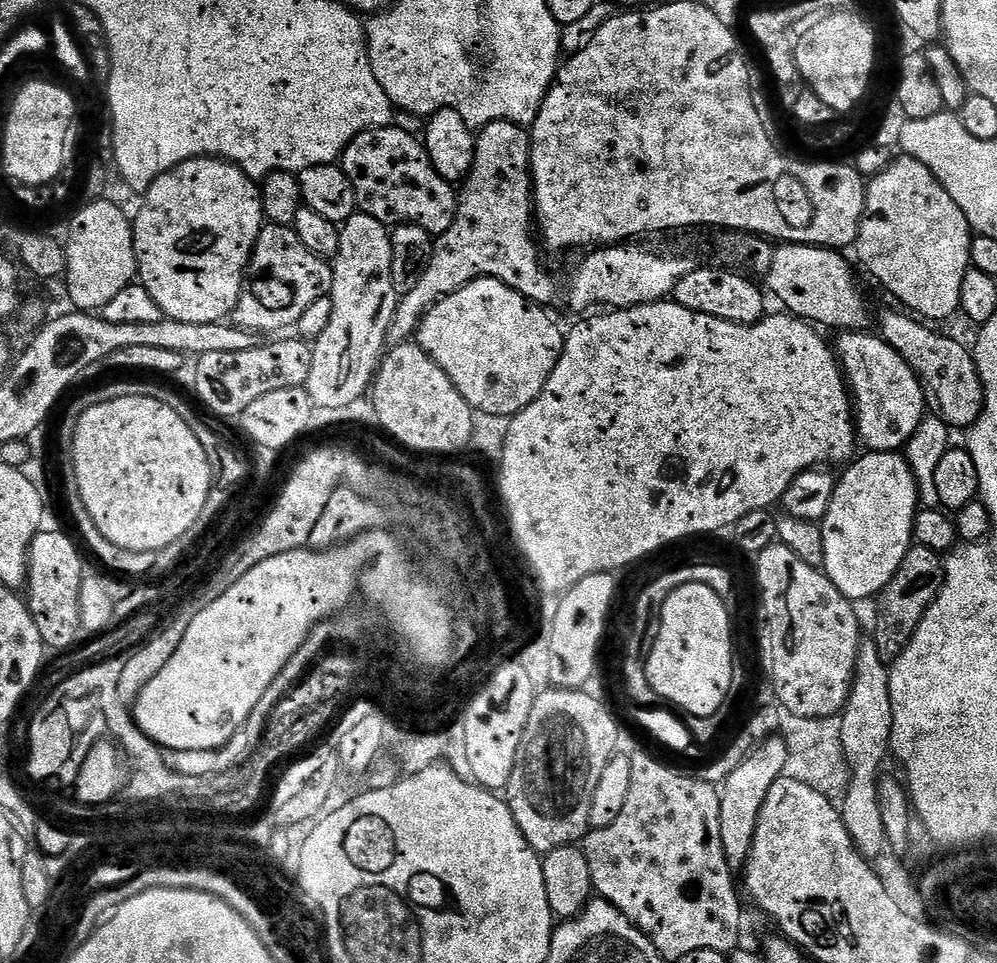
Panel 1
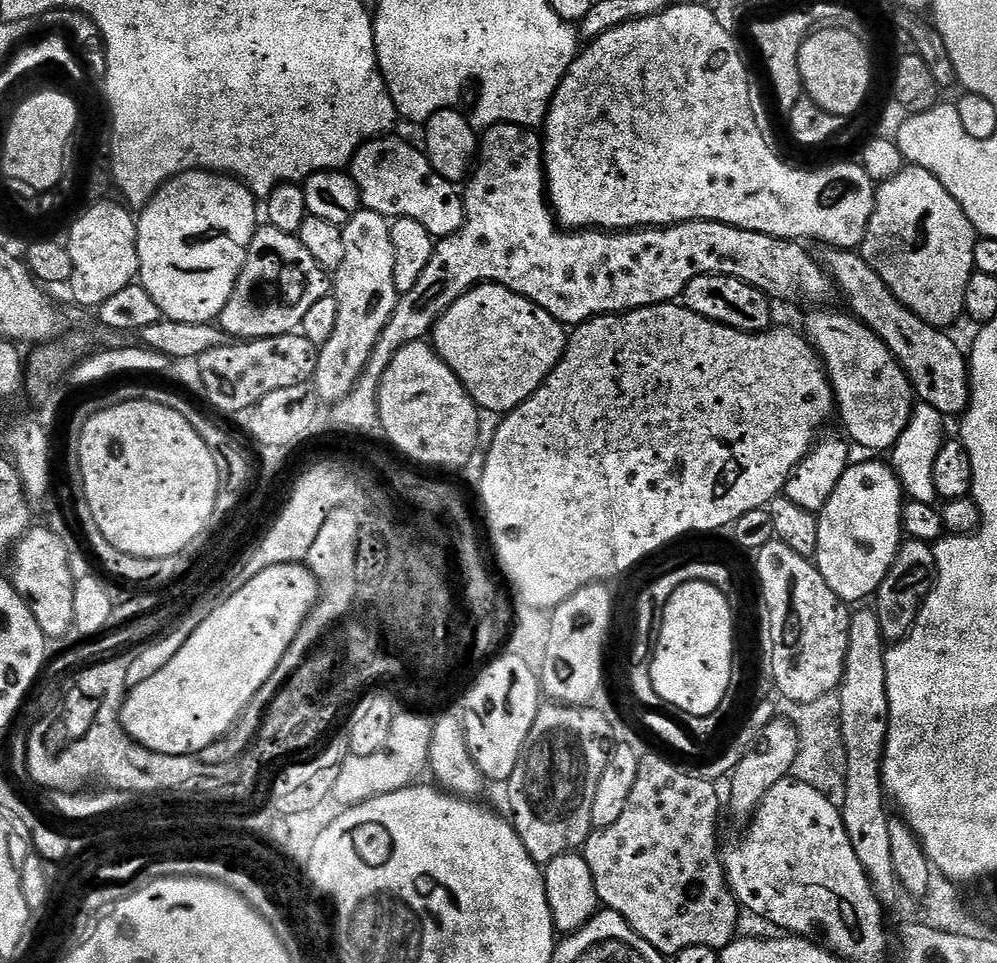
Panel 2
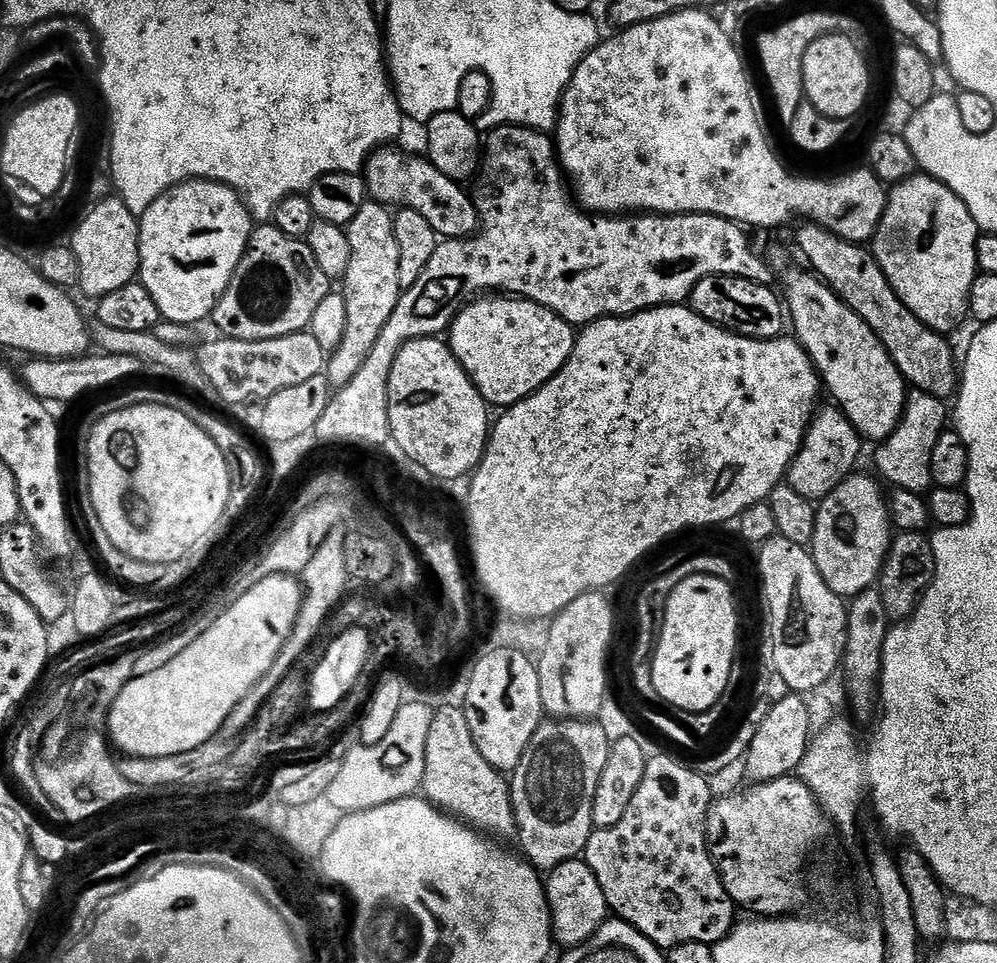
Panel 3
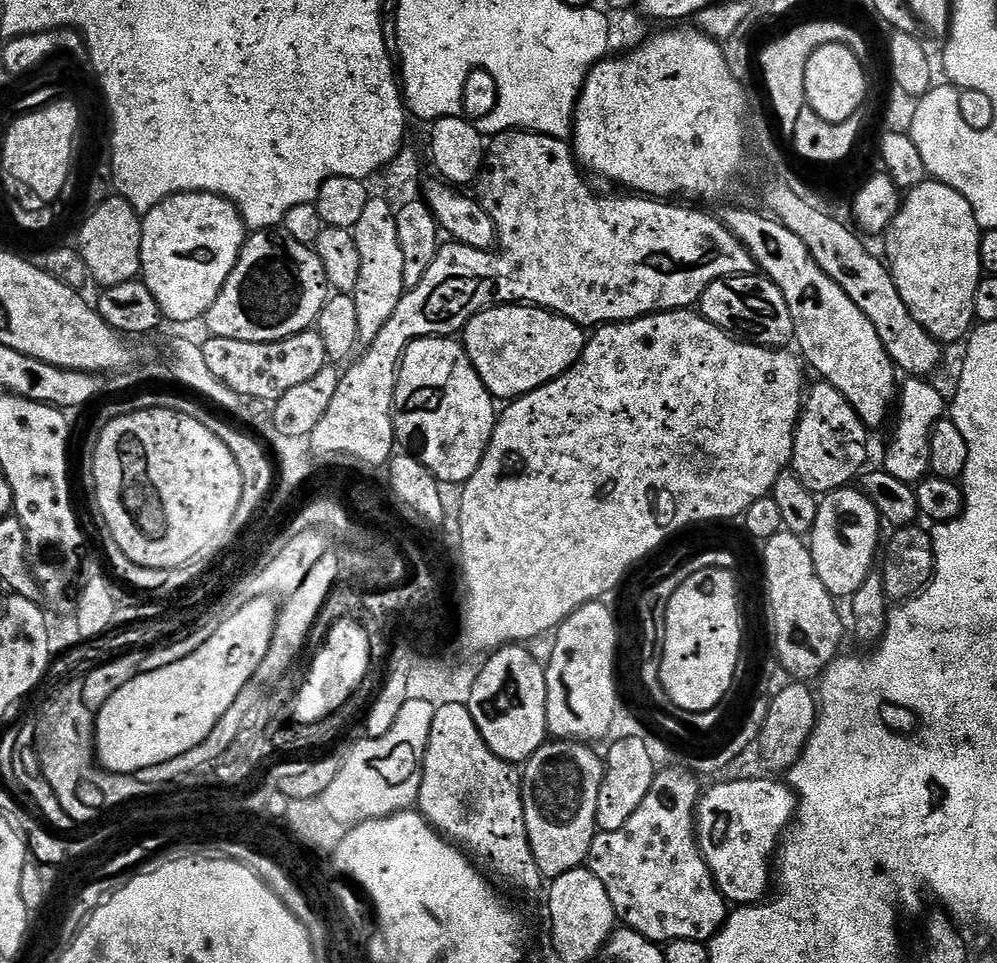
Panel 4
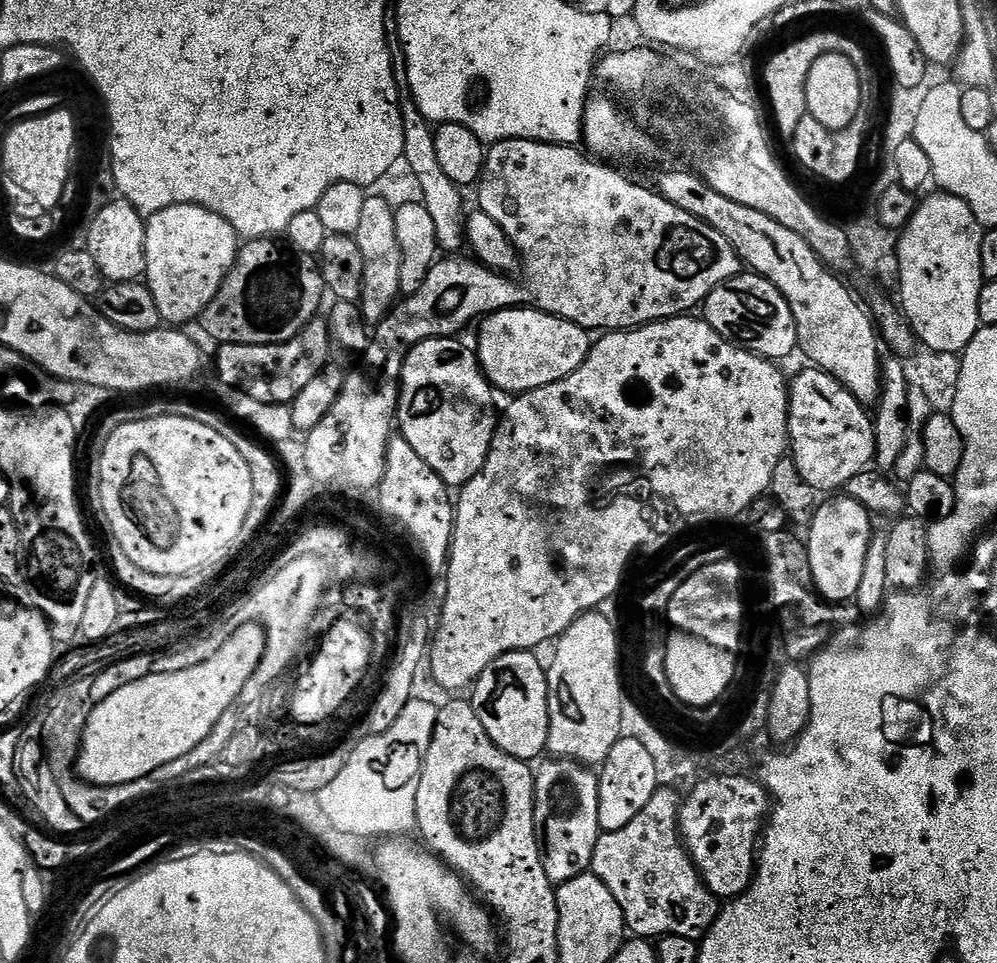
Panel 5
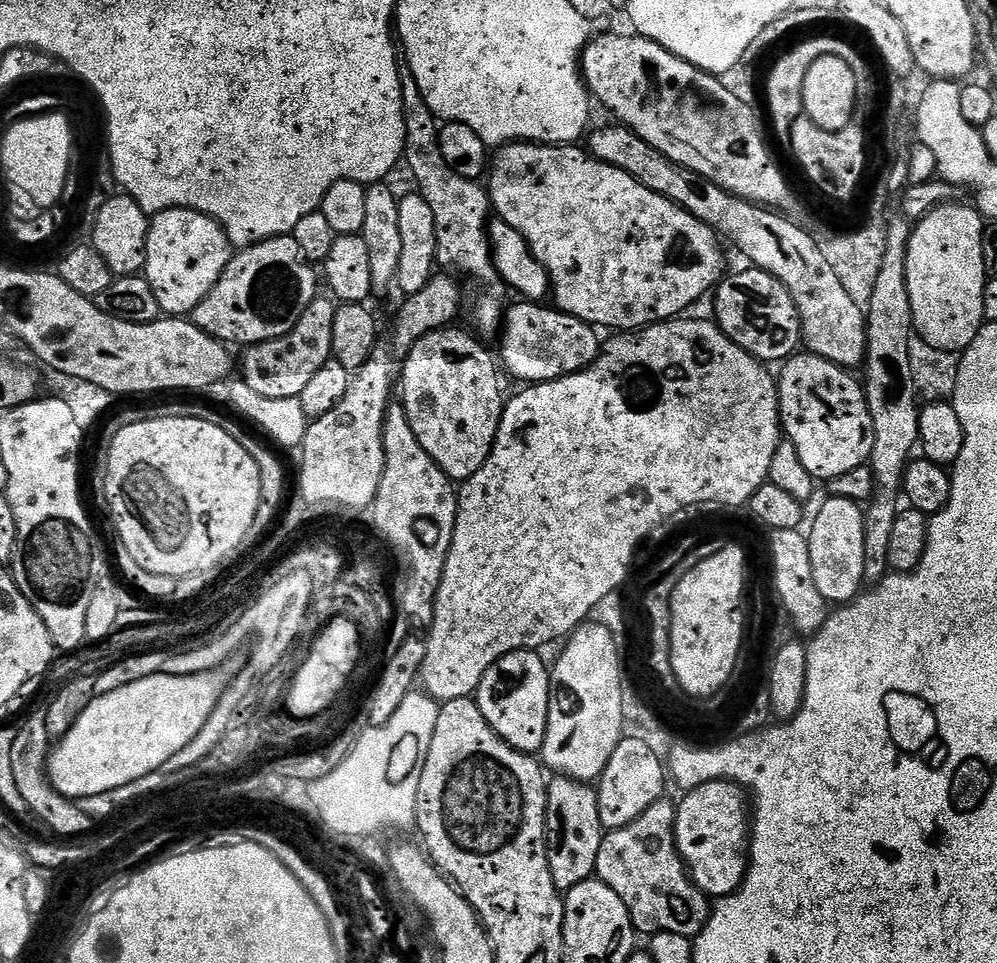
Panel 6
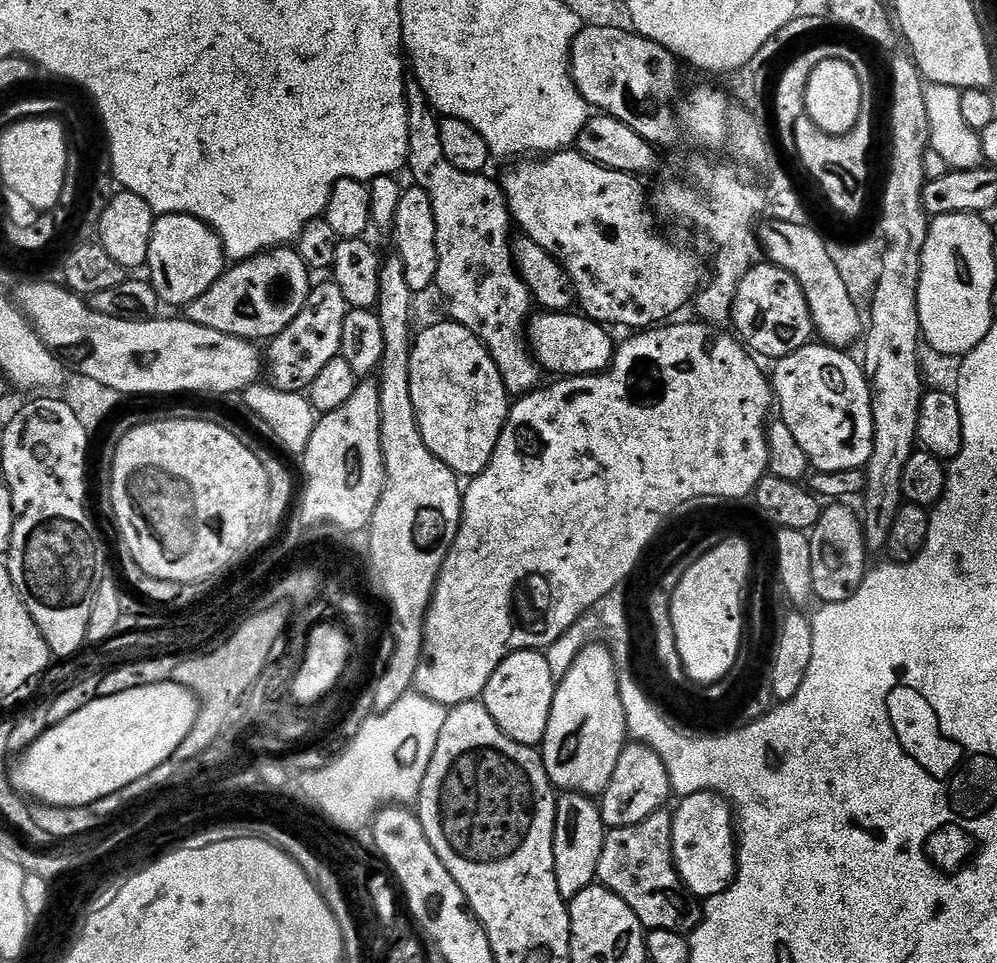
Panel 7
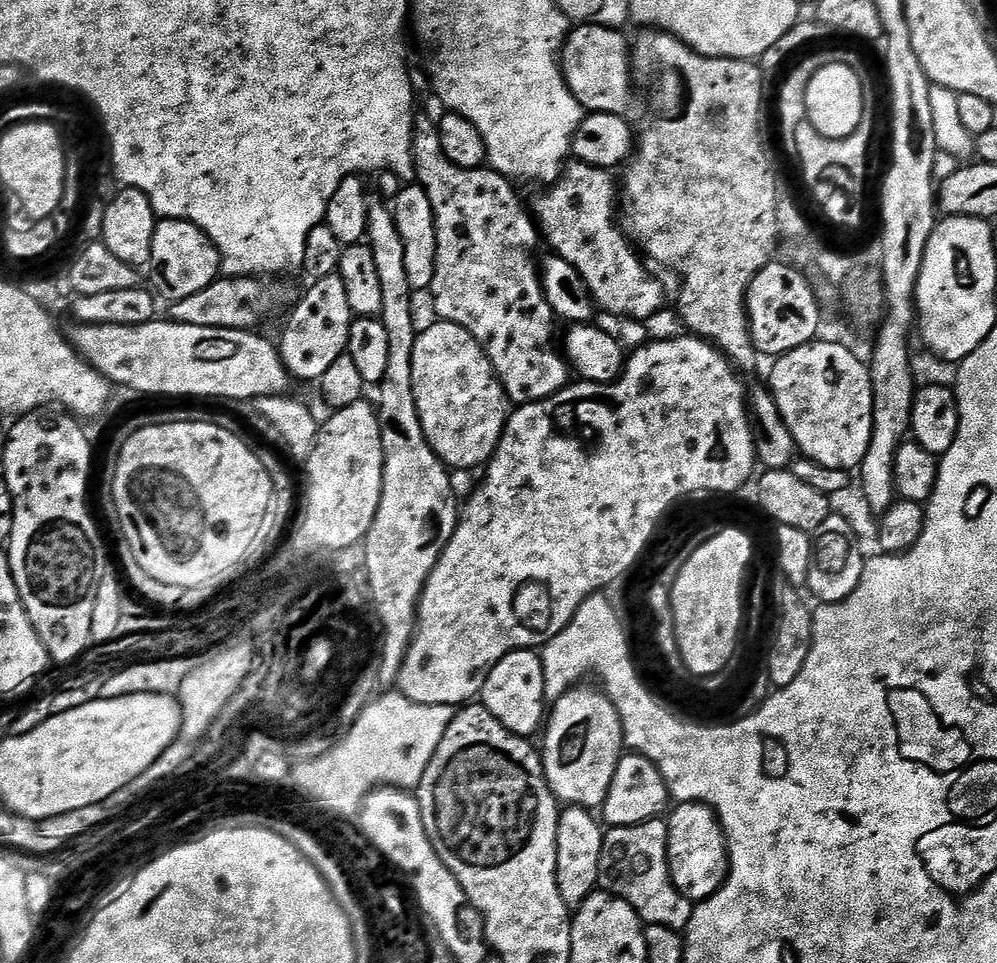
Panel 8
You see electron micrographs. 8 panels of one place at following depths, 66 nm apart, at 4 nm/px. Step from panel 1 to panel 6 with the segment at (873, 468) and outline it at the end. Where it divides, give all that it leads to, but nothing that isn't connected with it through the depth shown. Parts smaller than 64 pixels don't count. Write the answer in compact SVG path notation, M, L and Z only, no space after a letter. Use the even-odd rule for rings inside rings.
M828 496L825 504L816 512L812 520L812 529L807 529L806 535L810 546L810 566L814 570L814 582L818 586L818 594L836 606L843 606L861 595L864 578L864 547L866 534L864 533L864 508L846 498Z

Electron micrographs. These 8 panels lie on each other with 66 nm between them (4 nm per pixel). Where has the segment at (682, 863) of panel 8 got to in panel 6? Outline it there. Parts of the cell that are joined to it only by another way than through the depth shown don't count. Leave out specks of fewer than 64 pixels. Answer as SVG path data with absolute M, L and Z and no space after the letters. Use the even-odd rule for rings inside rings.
M711 780L702 786L691 789L685 796L688 797L684 801L679 801L676 804L676 845L680 851L680 857L684 860L684 867L687 868L689 876L692 877L692 883L697 888L701 888L705 896L709 898L719 898L721 896L728 896L731 892L737 892L740 889L740 884L744 880L744 876L748 873L750 863L748 858L748 850L750 847L750 804L746 799L744 789L738 784L731 784L728 780Z

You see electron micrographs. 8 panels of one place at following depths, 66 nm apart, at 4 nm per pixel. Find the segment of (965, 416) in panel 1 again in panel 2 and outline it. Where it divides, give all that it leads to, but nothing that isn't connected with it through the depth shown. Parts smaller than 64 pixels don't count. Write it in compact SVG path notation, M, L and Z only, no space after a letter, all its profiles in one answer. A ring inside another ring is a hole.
M825 247L823 251L824 253L819 253L818 259L832 275L839 291L840 288L844 291L851 315L863 322L870 330L874 330L874 334L878 334L878 338L882 338L882 342L892 351L896 361L904 367L904 373L908 375L912 391L919 398L919 401L934 406L945 418L959 417L963 414L968 408L968 399L972 396L970 364L962 350L958 346L954 346L949 333L945 329L928 324L922 318L918 318L918 314L911 312L886 286L886 282L882 282L882 278L865 262L859 251L850 248L830 247Z

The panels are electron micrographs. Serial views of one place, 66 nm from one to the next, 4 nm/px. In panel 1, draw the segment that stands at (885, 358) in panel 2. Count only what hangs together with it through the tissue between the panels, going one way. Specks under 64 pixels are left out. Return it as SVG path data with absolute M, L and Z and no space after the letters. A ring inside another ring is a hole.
M868 330L841 331L834 351L854 401L854 423L863 447L874 452L900 452L926 415L924 391L916 372L910 370L883 336L870 333Z

